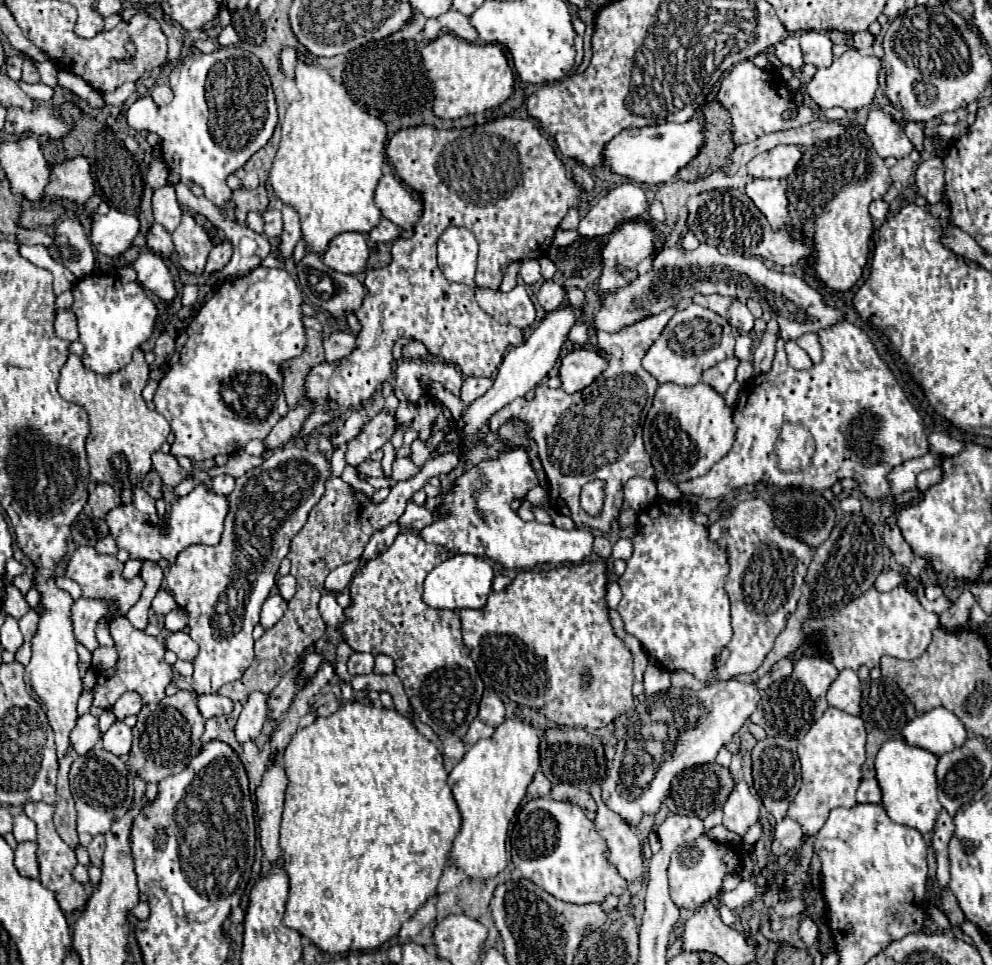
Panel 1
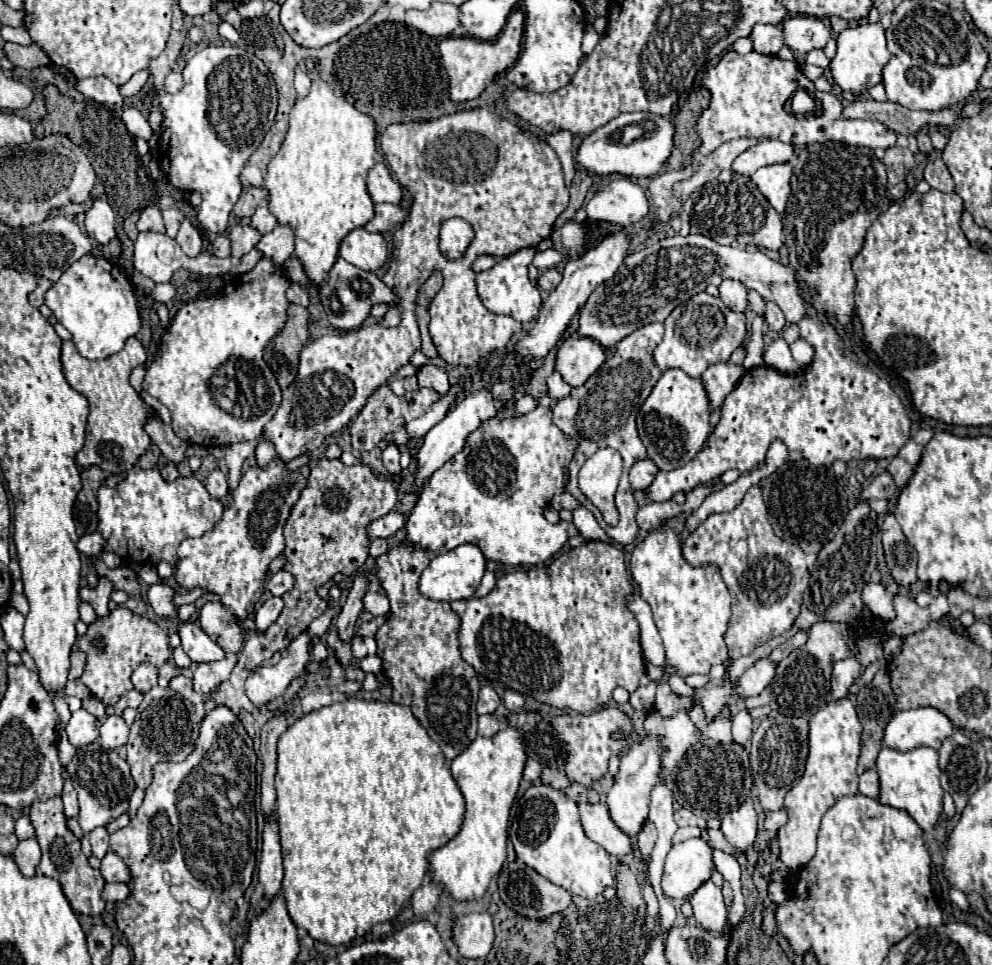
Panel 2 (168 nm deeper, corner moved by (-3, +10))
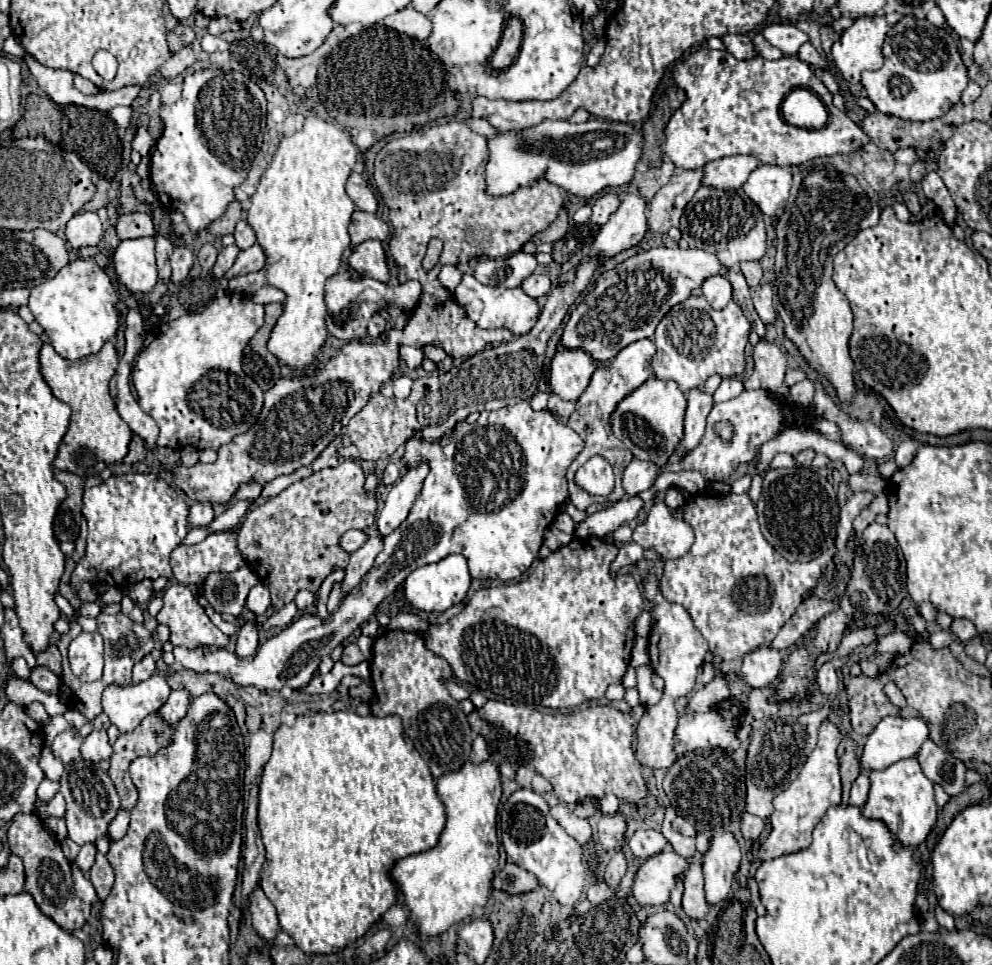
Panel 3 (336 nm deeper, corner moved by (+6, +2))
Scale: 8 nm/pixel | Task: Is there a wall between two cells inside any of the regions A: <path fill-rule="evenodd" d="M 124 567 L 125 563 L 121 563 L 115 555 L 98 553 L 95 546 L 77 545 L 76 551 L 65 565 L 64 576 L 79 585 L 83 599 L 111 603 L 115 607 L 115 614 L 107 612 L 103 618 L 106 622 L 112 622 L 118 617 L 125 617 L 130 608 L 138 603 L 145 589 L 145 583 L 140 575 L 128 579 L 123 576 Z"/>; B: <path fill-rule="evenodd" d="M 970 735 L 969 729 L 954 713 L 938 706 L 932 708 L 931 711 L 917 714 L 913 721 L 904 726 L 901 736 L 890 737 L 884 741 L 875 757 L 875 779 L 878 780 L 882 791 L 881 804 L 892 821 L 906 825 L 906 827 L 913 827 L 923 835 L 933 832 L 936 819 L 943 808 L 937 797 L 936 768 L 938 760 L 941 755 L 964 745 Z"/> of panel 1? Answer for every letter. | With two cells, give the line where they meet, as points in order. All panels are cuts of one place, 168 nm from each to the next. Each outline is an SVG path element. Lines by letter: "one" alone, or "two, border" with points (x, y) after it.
A: one
B: two, border (901, 737), (911, 744), (930, 750), (939, 757)

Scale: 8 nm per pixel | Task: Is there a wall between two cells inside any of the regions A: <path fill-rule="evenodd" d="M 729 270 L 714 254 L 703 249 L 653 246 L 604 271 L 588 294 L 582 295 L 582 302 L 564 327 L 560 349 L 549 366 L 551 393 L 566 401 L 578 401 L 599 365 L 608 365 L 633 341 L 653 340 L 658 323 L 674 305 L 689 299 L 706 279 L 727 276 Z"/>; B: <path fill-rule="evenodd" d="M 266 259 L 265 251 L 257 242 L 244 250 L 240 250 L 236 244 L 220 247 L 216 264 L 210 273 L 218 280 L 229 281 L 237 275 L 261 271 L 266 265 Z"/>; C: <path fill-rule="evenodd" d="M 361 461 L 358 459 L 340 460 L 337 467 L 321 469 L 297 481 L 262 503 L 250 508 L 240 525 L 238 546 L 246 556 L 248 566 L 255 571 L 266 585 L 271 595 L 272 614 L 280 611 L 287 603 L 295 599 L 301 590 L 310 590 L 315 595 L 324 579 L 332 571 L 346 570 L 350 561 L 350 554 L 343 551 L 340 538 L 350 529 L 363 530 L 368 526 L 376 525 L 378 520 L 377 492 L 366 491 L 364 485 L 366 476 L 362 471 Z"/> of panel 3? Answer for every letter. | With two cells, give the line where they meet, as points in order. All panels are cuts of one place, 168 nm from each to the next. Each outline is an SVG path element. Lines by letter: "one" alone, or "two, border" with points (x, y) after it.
A: two, border (560, 347), (581, 348), (598, 365)
B: two, border (240, 250), (233, 263), (224, 273), (225, 278)
C: one

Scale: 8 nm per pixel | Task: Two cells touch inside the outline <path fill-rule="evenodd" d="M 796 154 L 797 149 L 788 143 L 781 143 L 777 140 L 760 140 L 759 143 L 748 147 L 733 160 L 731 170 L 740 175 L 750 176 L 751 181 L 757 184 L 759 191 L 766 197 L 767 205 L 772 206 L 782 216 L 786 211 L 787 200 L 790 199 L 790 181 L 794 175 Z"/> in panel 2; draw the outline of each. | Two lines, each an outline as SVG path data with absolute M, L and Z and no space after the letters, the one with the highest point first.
M760 140L759 143L748 147L746 151L733 160L731 170L734 173L751 176L755 171L766 165L795 161L797 149L777 140Z
M787 161L761 167L750 178L766 197L767 205L772 206L782 216L786 211L787 200L790 199L790 181L793 175L794 161Z

